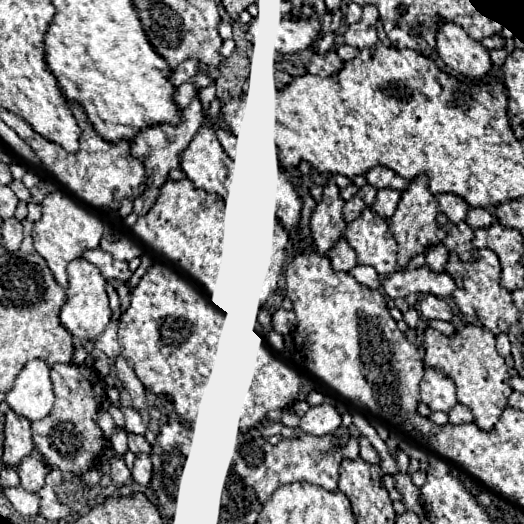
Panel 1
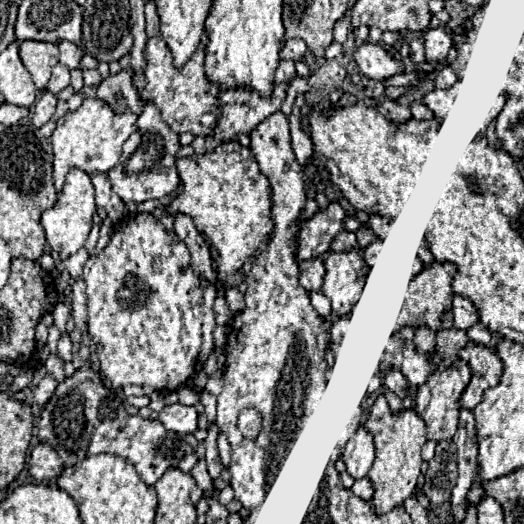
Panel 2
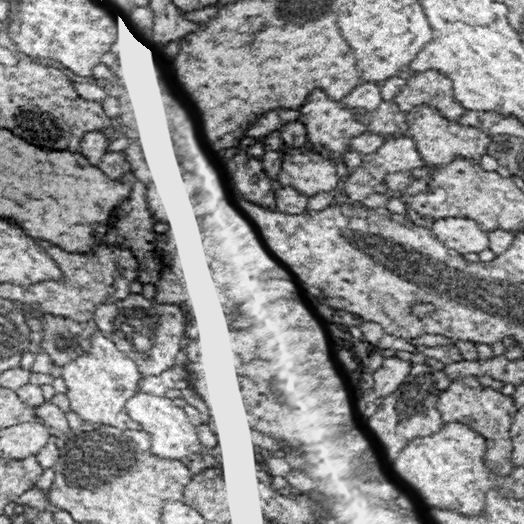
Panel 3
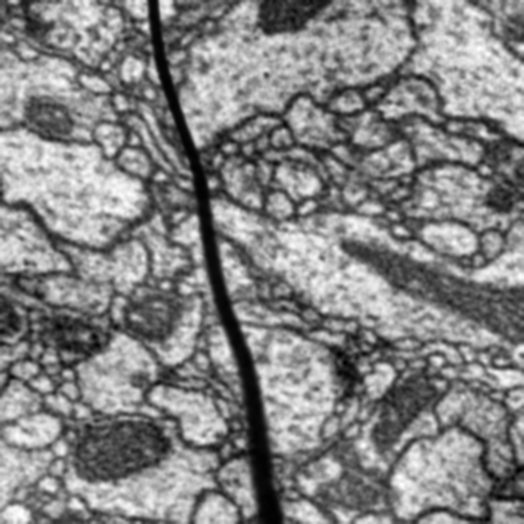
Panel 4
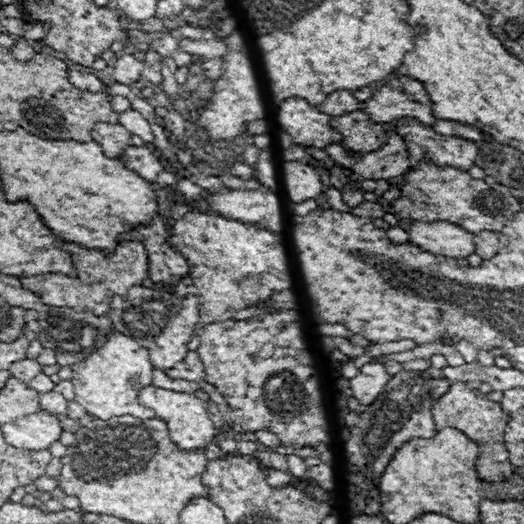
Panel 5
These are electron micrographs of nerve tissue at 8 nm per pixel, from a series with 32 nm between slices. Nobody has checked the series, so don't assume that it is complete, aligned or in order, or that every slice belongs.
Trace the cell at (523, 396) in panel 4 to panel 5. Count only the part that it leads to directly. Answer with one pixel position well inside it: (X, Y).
(514, 400)

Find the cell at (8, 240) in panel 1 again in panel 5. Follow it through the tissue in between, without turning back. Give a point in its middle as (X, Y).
(53, 401)

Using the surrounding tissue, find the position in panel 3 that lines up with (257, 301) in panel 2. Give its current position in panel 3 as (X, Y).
(300, 264)

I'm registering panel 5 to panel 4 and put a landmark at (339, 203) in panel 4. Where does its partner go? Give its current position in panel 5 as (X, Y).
(339, 204)

